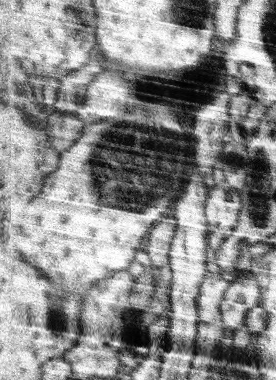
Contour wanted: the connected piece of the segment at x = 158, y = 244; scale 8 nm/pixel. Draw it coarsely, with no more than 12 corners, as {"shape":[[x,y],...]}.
{"shape":[[167,215],[151,229],[145,248],[158,272],[171,263],[178,218]]}

